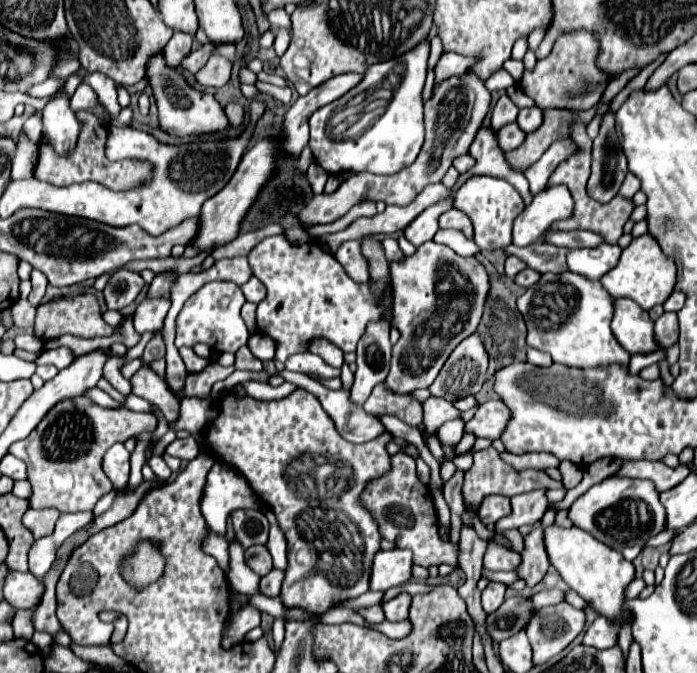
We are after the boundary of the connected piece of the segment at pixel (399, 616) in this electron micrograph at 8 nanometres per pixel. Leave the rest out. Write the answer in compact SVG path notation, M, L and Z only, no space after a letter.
M408 592L398 594L396 598L392 598L390 602L386 602L382 606L384 614L386 614L386 620L390 620L390 622L404 620L408 616L408 612L410 612L410 604L412 604L412 594L408 594Z

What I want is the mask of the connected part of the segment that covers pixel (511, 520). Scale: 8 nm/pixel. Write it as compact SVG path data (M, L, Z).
M532 490L528 494L518 494L512 498L512 512L496 522L496 532L506 532L520 528L524 524L534 524L544 516L548 500L544 490Z

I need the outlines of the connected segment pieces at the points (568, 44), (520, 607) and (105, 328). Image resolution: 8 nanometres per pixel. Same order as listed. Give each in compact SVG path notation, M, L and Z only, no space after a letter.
M572 32L564 34L556 40L554 50L548 58L538 60L536 68L532 72L524 72L520 80L520 88L524 94L528 94L538 108L564 108L564 106L578 106L582 110L592 108L598 104L608 78L604 72L600 72L594 64L598 52L598 42L588 32Z
M508 598L504 604L486 616L486 632L496 642L514 636L532 616L532 604L526 598Z
M86 292L86 294L78 294L78 296L64 296L58 302L40 304L36 308L34 332L40 340L44 340L44 338L52 340L62 334L74 334L80 338L94 338L94 336L110 336L114 332L114 328L102 320L102 310L98 306L98 300L90 292Z

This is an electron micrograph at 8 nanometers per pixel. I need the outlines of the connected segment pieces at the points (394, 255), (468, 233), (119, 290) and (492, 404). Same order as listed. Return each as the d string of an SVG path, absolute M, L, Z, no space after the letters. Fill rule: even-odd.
M386 236L384 240L382 240L382 248L384 248L384 256L386 256L386 260L388 260L388 264L392 264L394 260L402 260L404 258L404 252L400 250L400 246L398 246L398 240L396 238L392 238L392 236Z
M448 210L440 216L440 228L454 228L460 230L466 238L472 238L472 222L464 212L458 210Z
M126 268L112 272L106 288L102 290L104 300L106 300L106 308L118 310L118 312L124 310L126 306L130 306L138 298L142 288L144 288L144 280L142 280L140 272L126 270Z
M488 400L484 406L478 406L474 418L466 424L466 432L474 434L476 438L496 440L500 438L510 414L502 400Z

